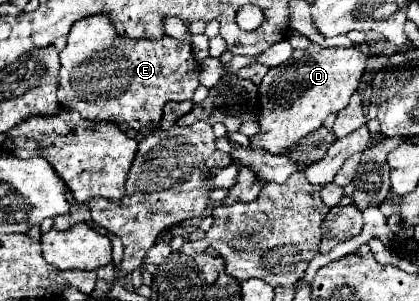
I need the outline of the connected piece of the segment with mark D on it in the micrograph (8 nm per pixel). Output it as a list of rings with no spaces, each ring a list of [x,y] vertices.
[[[311,45],[307,51],[293,51],[291,59],[269,69],[259,85],[259,133],[249,137],[249,147],[259,147],[271,155],[287,155],[319,129],[331,113],[339,113],[349,105],[349,97],[357,91],[365,69],[367,55],[353,47],[323,49]]]

